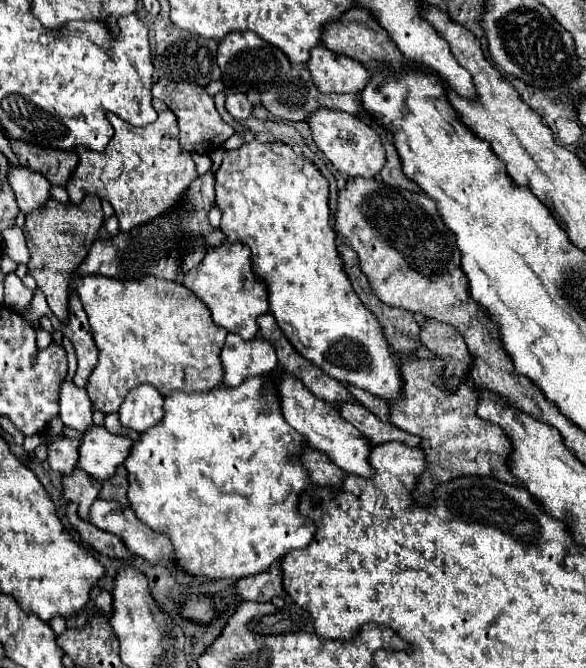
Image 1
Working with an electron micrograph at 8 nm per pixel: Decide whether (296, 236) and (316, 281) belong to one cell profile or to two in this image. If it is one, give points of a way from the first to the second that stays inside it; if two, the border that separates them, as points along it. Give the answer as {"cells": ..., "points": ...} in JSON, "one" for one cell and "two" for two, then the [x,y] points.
{"cells":"one","points":[[310,267]]}

